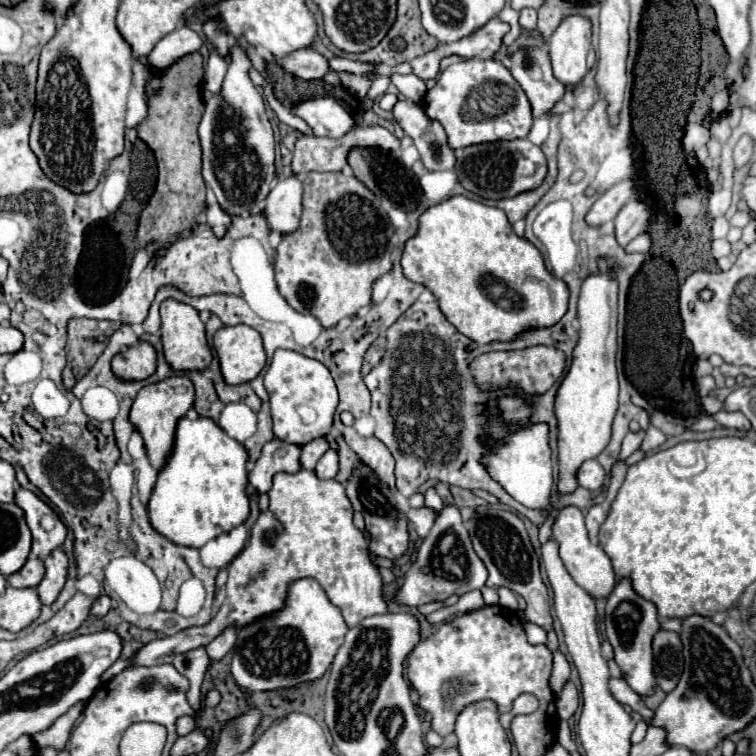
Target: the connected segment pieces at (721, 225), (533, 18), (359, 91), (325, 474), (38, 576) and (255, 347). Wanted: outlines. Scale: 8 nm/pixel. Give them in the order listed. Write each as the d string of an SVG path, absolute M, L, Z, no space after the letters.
M717 218L713 220L713 226L711 226L711 238L725 238L729 232L729 222L727 218Z
M523 8L519 12L519 24L523 30L535 30L535 24L537 24L537 10L531 10L531 8Z
M337 72L341 84L357 98L365 98L365 94L369 92L371 88L371 78L365 76L365 74L351 74L351 72Z
M333 448L321 456L321 460L315 466L315 472L321 480L329 480L337 474L337 452Z
M29 556L25 566L19 572L15 572L13 576L9 576L9 584L13 588L35 588L35 586L39 586L43 576L45 576L43 560L37 556Z
M245 324L223 326L217 330L213 346L221 362L225 384L243 384L253 380L267 360L259 332Z

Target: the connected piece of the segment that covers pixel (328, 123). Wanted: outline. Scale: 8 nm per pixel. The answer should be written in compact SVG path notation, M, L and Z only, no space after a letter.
M331 96L297 102L289 108L289 112L303 118L315 136L341 138L355 126L353 116Z

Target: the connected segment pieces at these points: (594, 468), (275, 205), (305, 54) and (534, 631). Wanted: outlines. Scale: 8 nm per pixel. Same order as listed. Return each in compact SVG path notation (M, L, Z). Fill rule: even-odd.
M585 460L577 470L577 484L587 490L599 490L605 482L605 470L597 460Z
M287 170L275 182L265 202L263 212L269 222L269 228L279 230L281 234L295 232L301 218L301 196L303 196L301 178Z
M305 48L305 50L297 50L281 60L277 60L287 72L291 72L297 78L303 80L315 80L315 78L323 78L327 72L331 72L329 60L319 54L315 48Z
M523 624L525 626L525 632L527 632L527 640L531 642L531 644L545 644L545 640L547 640L547 632L543 630L543 628L539 628L539 626L535 626L535 624Z

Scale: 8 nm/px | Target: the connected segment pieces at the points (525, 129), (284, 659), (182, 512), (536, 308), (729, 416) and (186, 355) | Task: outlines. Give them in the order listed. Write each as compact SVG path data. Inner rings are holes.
M471 58L463 60L457 64L451 64L445 68L437 84L427 90L425 94L425 112L431 120L441 122L441 126L447 132L447 142L453 150L465 148L471 144L483 144L483 142L495 142L495 140L515 140L515 138L525 138L531 130L533 116L531 116L531 104L523 92L523 88L513 80L511 72L497 60L481 60L481 58Z
M295 580L289 586L281 610L239 628L231 674L239 686L253 692L291 688L307 680L317 680L333 662L347 630L349 626L345 624L341 610L331 604L317 580Z
M183 416L175 428L175 440L165 466L157 474L155 488L147 502L147 514L151 526L179 546L201 548L209 540L217 538L223 532L229 532L235 526L241 526L249 516L249 496L247 496L247 450L227 436L213 420L209 418L195 418L189 420Z
M451 196L419 216L417 234L405 242L401 268L409 280L419 282L433 292L441 312L461 334L479 344L513 340L529 326L553 326L567 312L569 288L563 280L547 272L541 252L527 238L513 232L505 212L465 196Z
M721 410L721 412L717 412L713 418L715 418L719 424L727 426L727 428L737 428L737 430L743 430L743 432L751 430L751 424L749 424L749 420L745 418L743 412L725 412L725 410Z
M167 298L161 304L159 314L161 314L163 352L165 352L165 358L171 364L171 368L181 370L181 372L185 372L185 370L205 370L211 364L213 356L211 356L211 348L209 348L207 338L205 338L205 326L199 318L199 312L189 304L181 304L173 298Z

